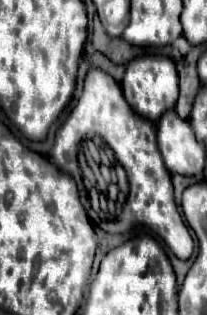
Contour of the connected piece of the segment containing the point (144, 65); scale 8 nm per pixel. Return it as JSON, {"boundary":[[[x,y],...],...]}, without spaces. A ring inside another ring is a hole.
{"boundary":[[[162,56],[134,58],[126,66],[126,74],[122,80],[122,92],[124,92],[126,102],[138,116],[144,116],[146,120],[152,120],[152,122],[160,120],[160,116],[168,108],[174,108],[176,100],[178,100],[178,74],[176,74],[174,62],[170,58],[162,58]]]}

